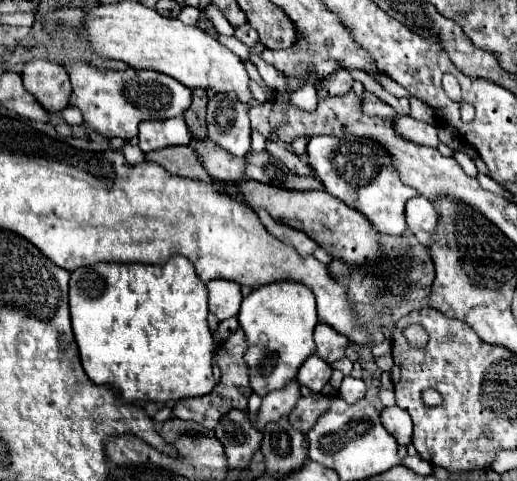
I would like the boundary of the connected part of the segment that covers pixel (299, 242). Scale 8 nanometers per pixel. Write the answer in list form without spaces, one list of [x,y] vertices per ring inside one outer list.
[[[257,209],[255,213],[259,215],[261,223],[265,225],[265,229],[267,229],[271,235],[275,235],[275,237],[281,239],[283,243],[295,247],[295,249],[299,251],[299,255],[307,257],[307,255],[313,255],[313,251],[317,249],[317,243],[315,243],[313,239],[309,239],[303,231],[291,229],[291,227],[287,227],[287,225],[283,225],[283,223],[271,219],[271,215],[269,215],[265,209]]]

